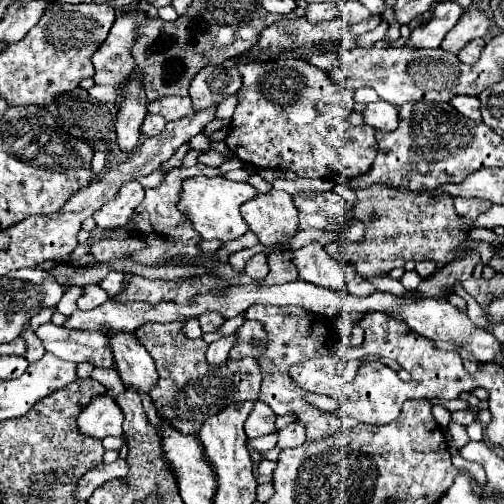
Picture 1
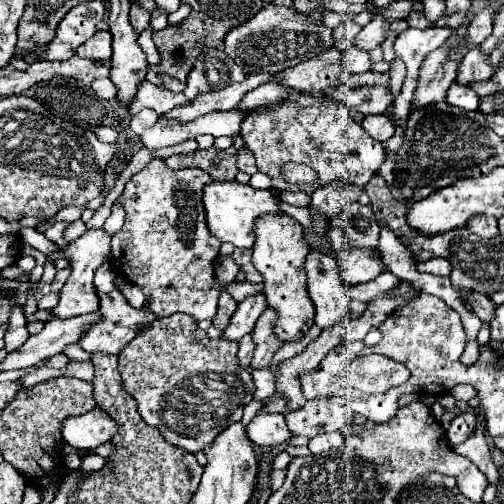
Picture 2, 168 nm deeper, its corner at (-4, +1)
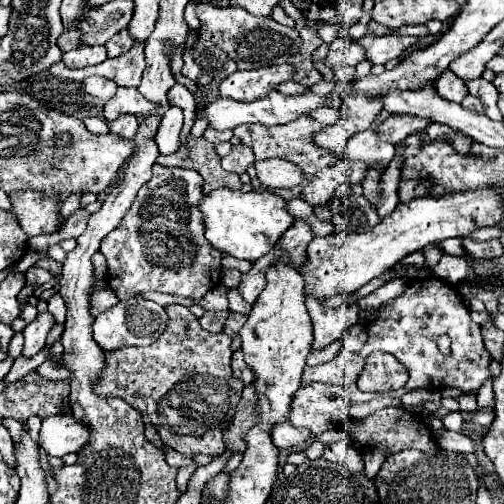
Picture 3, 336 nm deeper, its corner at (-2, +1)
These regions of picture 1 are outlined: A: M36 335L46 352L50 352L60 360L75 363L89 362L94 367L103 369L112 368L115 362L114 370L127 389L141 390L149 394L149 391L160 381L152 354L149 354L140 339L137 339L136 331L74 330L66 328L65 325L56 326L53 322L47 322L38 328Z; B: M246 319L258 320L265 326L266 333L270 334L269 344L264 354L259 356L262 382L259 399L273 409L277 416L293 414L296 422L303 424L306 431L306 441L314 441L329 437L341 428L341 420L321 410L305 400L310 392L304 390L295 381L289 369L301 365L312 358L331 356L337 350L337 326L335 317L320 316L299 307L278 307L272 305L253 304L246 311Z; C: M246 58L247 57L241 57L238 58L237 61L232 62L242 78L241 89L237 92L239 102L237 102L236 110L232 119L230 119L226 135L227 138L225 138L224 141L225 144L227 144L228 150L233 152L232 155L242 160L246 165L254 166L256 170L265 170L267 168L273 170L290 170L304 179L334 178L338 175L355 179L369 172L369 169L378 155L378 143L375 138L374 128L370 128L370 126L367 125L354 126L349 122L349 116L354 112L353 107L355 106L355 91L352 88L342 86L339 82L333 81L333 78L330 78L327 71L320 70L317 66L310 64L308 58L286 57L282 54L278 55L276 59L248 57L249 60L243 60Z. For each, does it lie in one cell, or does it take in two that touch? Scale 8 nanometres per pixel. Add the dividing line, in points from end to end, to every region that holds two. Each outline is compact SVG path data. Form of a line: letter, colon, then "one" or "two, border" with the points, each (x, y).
A: two, border (103, 332), (108, 347), (114, 361)
B: one
C: one

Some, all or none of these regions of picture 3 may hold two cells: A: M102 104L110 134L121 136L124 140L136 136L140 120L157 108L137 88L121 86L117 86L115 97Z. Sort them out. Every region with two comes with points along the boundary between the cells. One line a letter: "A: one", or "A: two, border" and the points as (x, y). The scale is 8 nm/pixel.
A: two, border (140, 119), (134, 114), (124, 113), (108, 122)

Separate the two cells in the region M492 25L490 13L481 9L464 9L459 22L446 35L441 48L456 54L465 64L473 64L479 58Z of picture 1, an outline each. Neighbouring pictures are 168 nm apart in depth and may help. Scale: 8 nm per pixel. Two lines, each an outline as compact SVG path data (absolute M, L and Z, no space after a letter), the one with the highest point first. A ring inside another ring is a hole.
M464 9L459 22L445 35L440 47L457 55L466 42L471 42L476 38L488 37L487 33L491 25L492 18L490 13L485 10Z
M476 38L471 42L466 42L465 46L462 46L456 55L461 62L465 64L473 64L479 58L486 40L484 38Z

